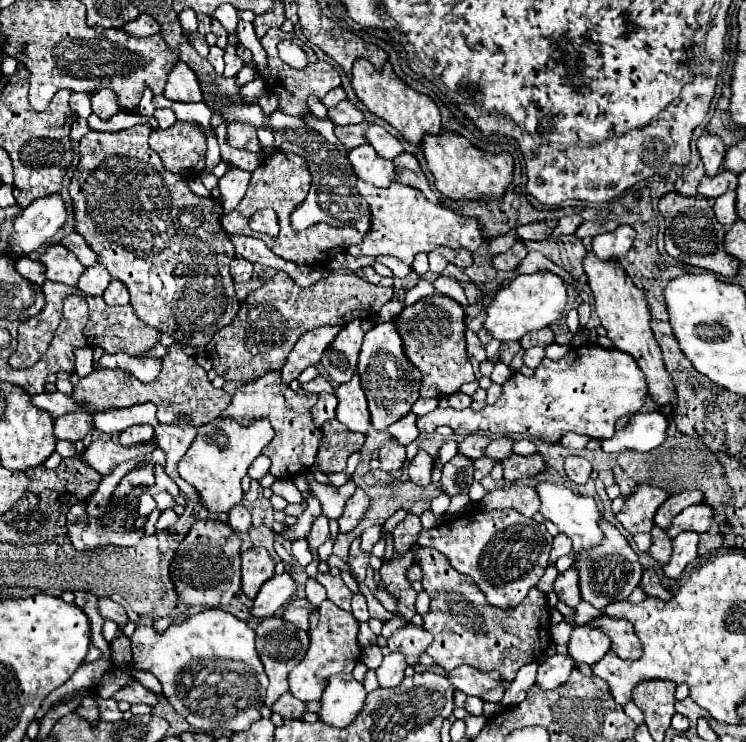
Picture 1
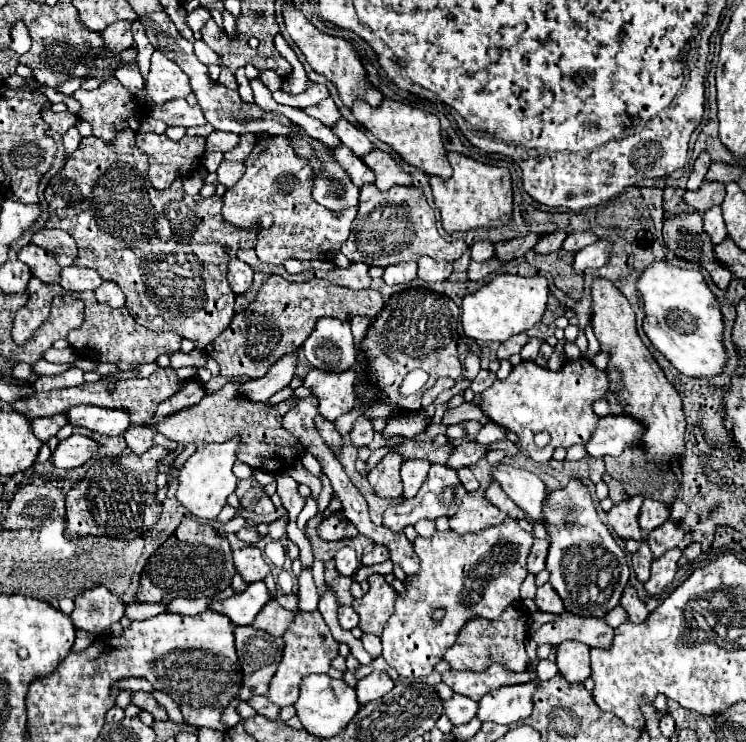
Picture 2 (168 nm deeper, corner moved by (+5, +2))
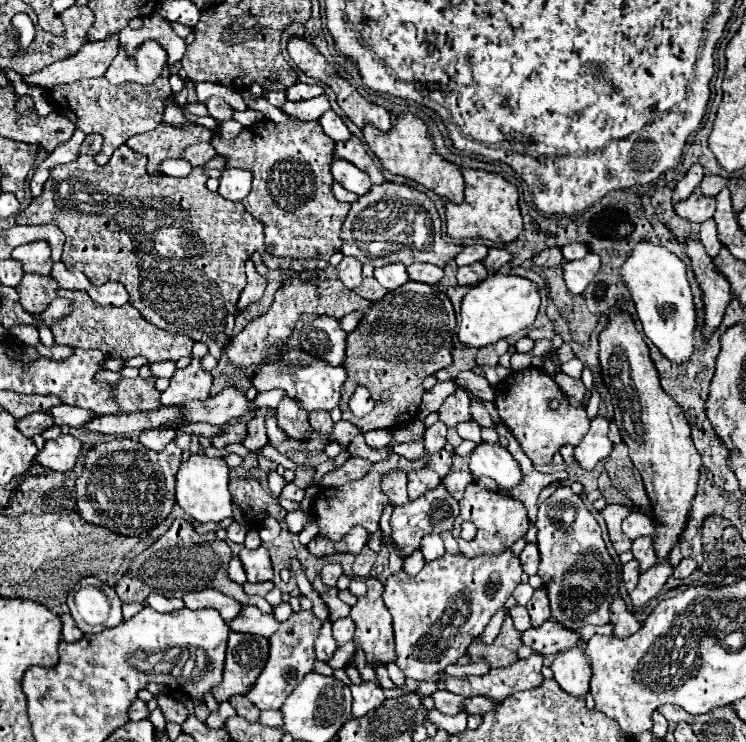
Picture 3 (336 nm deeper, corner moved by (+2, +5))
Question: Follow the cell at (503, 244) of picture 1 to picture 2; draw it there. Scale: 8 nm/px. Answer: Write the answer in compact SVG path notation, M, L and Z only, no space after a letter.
M475 242L475 244L471 246L471 260L475 260L475 262L485 262L485 260L489 260L493 254L495 254L493 244Z

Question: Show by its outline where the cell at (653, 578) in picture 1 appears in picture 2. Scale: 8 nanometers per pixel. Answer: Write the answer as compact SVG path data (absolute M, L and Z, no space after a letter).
M631 586L625 588L625 592L623 592L619 604L625 608L625 612L627 612L627 616L629 616L629 622L633 622L633 624L641 624L641 622L645 622L645 618L649 616L649 612L647 612L647 608L645 608L645 602L637 596L635 588L631 588Z

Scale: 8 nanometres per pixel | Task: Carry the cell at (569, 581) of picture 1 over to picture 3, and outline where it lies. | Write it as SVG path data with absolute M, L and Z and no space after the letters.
M544 587L536 589L534 597L530 599L530 603L526 605L530 617L532 617L532 625L540 627L546 619L550 619L550 609L548 609L548 591Z

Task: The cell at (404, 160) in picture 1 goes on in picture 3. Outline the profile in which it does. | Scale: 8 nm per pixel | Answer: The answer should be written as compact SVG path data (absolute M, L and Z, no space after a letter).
M352 137L350 141L340 141L336 145L336 157L346 159L350 163L354 163L358 169L362 169L364 173L370 175L370 181L376 185L386 183L386 177L382 173L382 169L376 165L376 161L372 159L372 155L368 155L364 143L358 137Z

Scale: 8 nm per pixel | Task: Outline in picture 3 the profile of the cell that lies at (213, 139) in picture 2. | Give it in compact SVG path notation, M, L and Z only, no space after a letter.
M204 141L204 143L196 143L196 145L190 145L190 149L184 151L184 159L192 163L192 167L198 167L198 165L204 165L206 161L210 161L214 157L214 149L212 149L212 143L210 141Z

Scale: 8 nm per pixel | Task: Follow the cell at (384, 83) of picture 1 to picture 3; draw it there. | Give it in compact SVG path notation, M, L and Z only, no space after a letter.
M400 113L396 117L396 121L392 123L390 133L380 133L380 129L376 129L374 125L366 125L364 139L366 139L368 147L380 157L382 167L388 169L390 173L404 175L404 177L432 189L434 193L446 197L448 201L454 201L454 203L462 201L464 179L462 179L462 173L460 173L458 165L446 161L444 157L440 157L434 151L434 139L432 139L430 127L420 117L416 117L412 113Z

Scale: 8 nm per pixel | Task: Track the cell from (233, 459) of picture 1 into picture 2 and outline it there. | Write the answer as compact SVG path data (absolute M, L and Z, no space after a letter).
M229 440L223 444L205 444L199 446L197 452L181 466L179 470L179 488L177 488L177 500L197 518L201 520L215 520L223 506L227 504L227 496L235 490L237 478L233 474L233 462L235 450L239 446L239 440Z

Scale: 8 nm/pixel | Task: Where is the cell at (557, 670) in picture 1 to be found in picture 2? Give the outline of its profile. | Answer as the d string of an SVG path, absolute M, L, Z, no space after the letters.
M537 682L515 684L487 692L479 700L477 718L481 718L483 722L491 720L497 724L513 724L517 720L525 720L533 708L531 702L533 688L537 688Z

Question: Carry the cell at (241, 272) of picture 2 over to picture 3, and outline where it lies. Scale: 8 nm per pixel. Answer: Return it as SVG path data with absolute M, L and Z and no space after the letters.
M250 259L246 261L246 275L248 275L248 283L246 283L244 291L240 293L238 311L246 309L252 301L258 301L264 293L264 287L266 287L266 279L262 275L258 275L258 271L254 269L254 263Z

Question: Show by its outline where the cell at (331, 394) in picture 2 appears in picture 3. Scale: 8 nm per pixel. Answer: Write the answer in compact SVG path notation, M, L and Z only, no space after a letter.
M286 349L278 361L258 365L254 379L252 379L258 391L284 389L286 395L292 399L298 399L306 411L314 411L314 409L332 411L334 407L338 407L340 395L344 389L344 381L346 381L346 369L342 365L332 367L326 361L320 361L300 349Z

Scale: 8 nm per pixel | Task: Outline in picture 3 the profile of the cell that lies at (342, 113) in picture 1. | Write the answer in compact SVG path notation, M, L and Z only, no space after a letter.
M320 95L320 97L314 97L314 99L308 99L308 101L300 101L300 103L290 103L286 101L282 105L282 111L292 115L292 117L298 117L302 121L320 121L322 113L326 113L330 109L330 101L328 101L328 95Z

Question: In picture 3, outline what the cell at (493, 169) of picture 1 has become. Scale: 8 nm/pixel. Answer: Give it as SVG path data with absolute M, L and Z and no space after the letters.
M464 169L466 181L462 205L446 203L446 233L448 237L482 237L498 243L514 241L522 231L522 215L518 207L518 191L500 173L488 173L482 169Z

